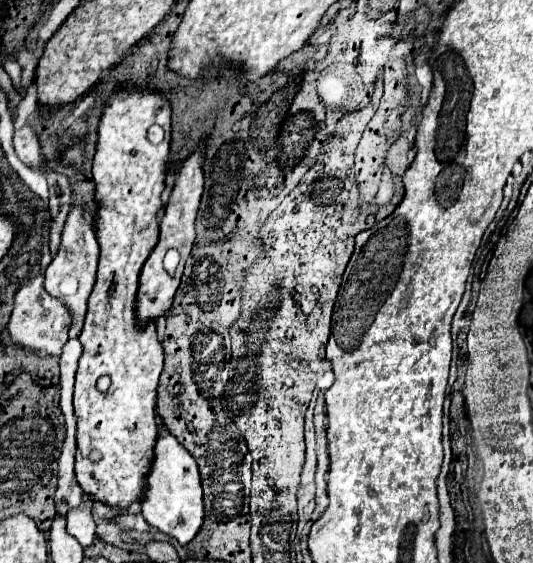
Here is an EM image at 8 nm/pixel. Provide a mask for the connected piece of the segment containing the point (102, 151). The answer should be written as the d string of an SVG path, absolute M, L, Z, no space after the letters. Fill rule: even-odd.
M150 88L146 90L132 90L130 94L126 90L120 90L116 92L106 108L104 108L104 114L102 114L102 120L100 120L100 130L98 130L98 146L96 146L96 156L94 156L94 166L92 166L92 174L94 174L94 182L96 182L96 198L100 202L100 210L98 210L98 218L96 218L96 238L98 238L98 244L100 244L100 260L98 260L98 276L96 276L96 284L94 284L94 290L90 294L90 300L88 300L88 314L86 314L86 320L84 320L84 328L80 332L80 342L82 342L82 356L80 356L80 362L78 362L78 372L76 372L76 384L74 384L74 412L76 412L76 420L78 420L78 450L76 450L76 480L80 484L80 488L84 490L84 494L88 494L90 498L94 500L102 500L110 506L116 506L118 510L124 510L128 508L130 504L142 500L142 492L144 492L144 480L146 480L146 474L150 470L150 464L152 464L152 452L154 452L154 444L156 444L156 438L158 438L158 428L156 428L156 410L154 410L154 404L156 404L156 388L158 388L158 378L160 378L160 372L162 372L162 362L164 362L164 352L162 352L162 344L158 342L156 338L156 326L146 326L146 328L140 328L138 320L136 320L136 292L138 292L138 278L140 278L140 270L146 262L146 258L150 256L150 252L154 250L156 242L158 242L158 220L156 220L156 212L160 210L162 202L160 202L160 196L162 196L162 190L164 190L164 172L166 172L166 160L168 160L168 150L170 150L170 102L164 100L164 96L160 92L152 92ZM150 124L158 124L164 128L166 136L160 144L152 144L148 142L146 134L148 134L148 128ZM100 376L108 376L110 378L110 388L106 392L100 392L96 388L96 382Z

